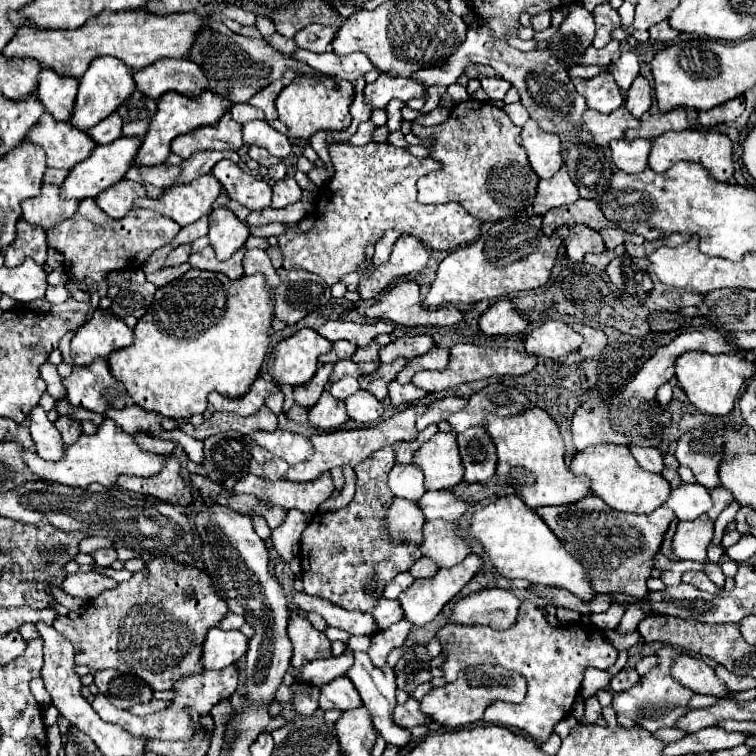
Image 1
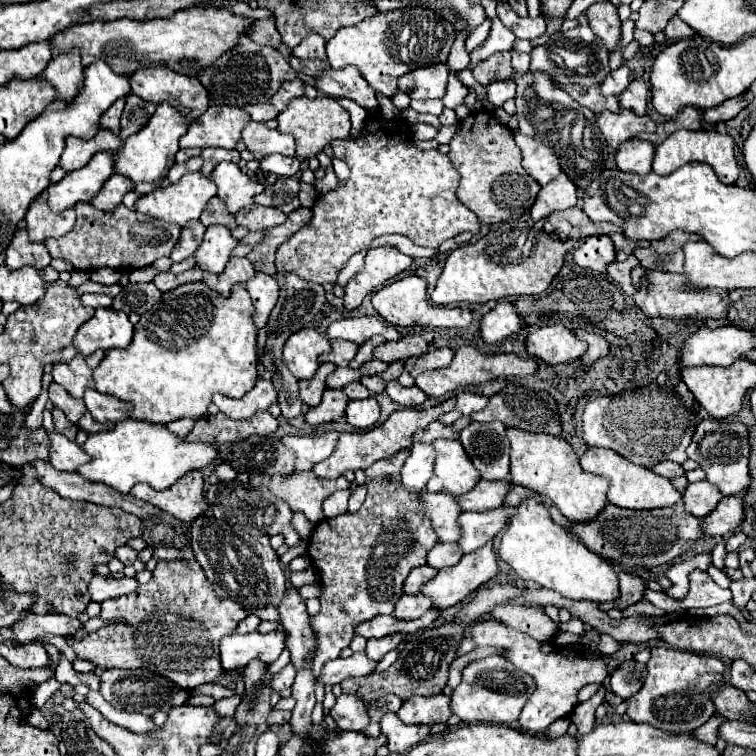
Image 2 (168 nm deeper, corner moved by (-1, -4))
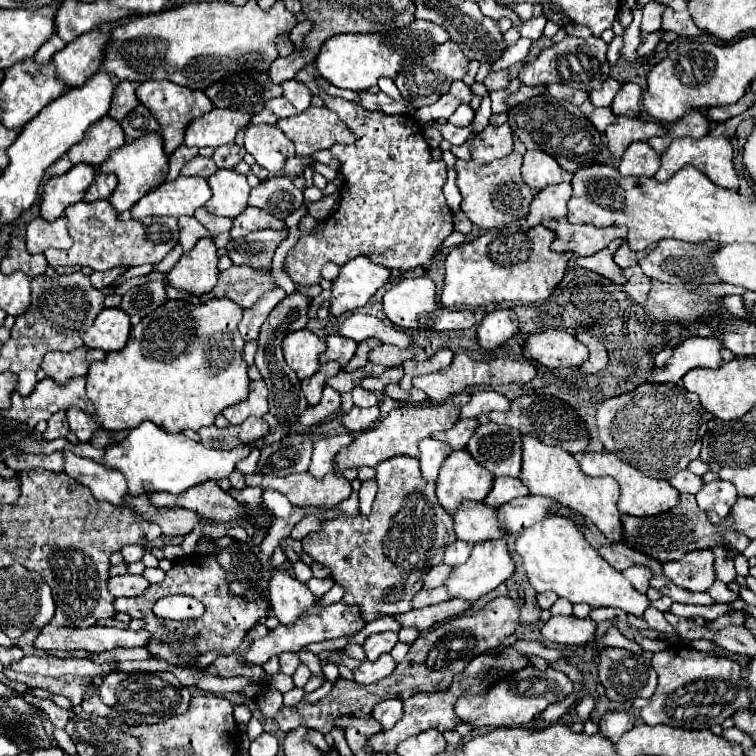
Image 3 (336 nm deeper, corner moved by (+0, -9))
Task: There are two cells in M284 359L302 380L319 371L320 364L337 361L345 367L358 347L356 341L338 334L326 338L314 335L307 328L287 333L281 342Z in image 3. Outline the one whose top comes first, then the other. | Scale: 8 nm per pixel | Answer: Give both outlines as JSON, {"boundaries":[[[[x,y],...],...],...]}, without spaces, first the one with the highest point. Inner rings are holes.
{"boundaries":[[[[307,328],[287,333],[281,342],[284,359],[302,380],[319,371],[320,354],[326,351],[324,338],[314,335]]],[[[331,334],[324,338],[326,351],[320,354],[320,364],[337,361],[341,368],[345,367],[355,354],[358,347],[356,341],[338,334]]]]}

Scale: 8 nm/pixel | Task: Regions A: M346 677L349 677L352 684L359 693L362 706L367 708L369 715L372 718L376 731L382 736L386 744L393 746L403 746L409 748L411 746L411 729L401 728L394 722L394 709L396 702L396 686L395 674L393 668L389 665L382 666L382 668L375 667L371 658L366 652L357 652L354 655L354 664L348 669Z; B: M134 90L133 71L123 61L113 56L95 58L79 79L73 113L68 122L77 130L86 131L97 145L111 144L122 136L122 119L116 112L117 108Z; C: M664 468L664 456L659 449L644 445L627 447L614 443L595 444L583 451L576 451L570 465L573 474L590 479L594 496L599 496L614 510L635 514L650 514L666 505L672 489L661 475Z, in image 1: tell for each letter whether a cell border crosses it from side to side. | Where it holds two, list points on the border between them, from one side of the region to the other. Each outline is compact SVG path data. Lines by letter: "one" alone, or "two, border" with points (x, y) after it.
A: one
B: two, border (115, 111), (100, 120), (85, 130)
C: two, border (630, 447), (629, 450), (632, 456), (645, 469), (660, 473)

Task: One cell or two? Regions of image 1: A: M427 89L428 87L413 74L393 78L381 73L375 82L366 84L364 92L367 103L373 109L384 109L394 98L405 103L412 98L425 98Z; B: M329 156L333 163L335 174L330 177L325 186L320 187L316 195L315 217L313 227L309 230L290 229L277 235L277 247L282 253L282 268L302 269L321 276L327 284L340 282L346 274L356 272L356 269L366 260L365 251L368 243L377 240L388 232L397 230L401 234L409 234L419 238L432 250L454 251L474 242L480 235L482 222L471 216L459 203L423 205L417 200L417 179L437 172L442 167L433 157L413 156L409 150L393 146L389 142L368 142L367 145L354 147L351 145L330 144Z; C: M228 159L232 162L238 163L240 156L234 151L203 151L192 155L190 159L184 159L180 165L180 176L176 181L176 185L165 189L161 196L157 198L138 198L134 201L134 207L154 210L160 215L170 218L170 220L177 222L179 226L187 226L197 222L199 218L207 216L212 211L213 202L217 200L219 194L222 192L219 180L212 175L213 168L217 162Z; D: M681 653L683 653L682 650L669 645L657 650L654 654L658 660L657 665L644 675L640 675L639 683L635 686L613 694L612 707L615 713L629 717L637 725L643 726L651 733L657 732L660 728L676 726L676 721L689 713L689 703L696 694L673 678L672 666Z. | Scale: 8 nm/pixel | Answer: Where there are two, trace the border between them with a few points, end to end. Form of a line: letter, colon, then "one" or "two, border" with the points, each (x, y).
A: one
B: one
C: two, border (211, 173), (204, 173), (185, 183), (176, 185)
D: one

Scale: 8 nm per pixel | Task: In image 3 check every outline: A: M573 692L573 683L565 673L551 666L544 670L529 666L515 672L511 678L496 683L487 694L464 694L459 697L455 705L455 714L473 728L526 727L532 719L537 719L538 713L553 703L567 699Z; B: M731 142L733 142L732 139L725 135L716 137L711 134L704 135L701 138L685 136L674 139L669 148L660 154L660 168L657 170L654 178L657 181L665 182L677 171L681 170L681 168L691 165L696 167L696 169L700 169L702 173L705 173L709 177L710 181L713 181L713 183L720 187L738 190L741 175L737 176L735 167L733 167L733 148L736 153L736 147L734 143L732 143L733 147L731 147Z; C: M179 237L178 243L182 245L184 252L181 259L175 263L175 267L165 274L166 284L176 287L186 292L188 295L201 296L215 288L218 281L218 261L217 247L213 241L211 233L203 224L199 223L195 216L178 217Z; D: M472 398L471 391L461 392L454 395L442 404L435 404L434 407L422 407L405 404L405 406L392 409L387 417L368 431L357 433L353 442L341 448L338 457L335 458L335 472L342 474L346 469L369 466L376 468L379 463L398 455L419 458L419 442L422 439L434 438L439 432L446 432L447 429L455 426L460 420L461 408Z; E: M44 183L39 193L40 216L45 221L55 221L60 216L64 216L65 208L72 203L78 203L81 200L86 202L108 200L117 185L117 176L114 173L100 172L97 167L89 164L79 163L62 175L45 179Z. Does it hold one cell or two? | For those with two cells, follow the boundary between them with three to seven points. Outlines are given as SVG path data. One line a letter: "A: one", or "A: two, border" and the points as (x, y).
A: one
B: one
C: two, border (211, 238), (201, 238), (189, 250), (184, 252)
D: one
E: two, border (98, 170), (90, 185), (82, 199)

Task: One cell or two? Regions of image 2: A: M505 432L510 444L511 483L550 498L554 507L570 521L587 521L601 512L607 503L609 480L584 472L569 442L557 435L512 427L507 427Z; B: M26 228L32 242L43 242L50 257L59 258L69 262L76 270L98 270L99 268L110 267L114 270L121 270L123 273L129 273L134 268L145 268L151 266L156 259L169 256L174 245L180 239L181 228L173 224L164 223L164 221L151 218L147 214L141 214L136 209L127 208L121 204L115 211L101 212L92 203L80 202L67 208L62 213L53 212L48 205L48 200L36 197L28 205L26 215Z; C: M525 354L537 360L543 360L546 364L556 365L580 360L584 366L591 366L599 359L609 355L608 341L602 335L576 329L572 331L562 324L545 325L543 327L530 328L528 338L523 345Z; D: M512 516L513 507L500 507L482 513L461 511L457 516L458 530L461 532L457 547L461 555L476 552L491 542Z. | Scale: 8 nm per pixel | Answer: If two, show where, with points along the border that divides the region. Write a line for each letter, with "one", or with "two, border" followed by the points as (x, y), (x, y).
A: one
B: two, border (73, 207), (76, 216), (71, 228), (59, 237), (49, 237), (43, 243)
C: two, border (574, 332), (586, 344), (586, 349), (580, 356), (580, 359)
D: one

